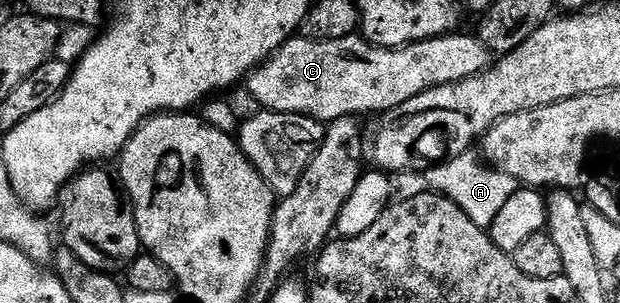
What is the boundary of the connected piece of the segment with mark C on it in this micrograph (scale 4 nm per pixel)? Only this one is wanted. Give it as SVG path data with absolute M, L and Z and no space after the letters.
M361 35L335 40L307 40L295 38L289 40L282 49L275 52L255 68L244 81L244 88L250 91L252 99L268 112L287 112L311 116L313 120L331 122L345 116L363 118L369 112L385 114L396 106L408 102L408 98L416 98L416 94L439 88L445 84L455 84L485 72L492 64L492 53L484 41L477 35L437 36L426 40L423 44L410 44L407 48L381 48L369 44Z

